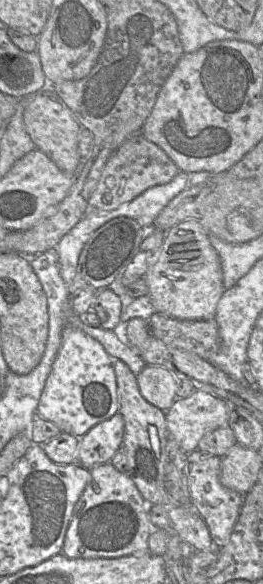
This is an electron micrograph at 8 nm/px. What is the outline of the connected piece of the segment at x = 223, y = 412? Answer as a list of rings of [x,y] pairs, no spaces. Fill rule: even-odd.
[[[195,390],[184,399],[176,399],[165,411],[165,420],[168,438],[189,454],[206,433],[229,425],[229,403]]]

